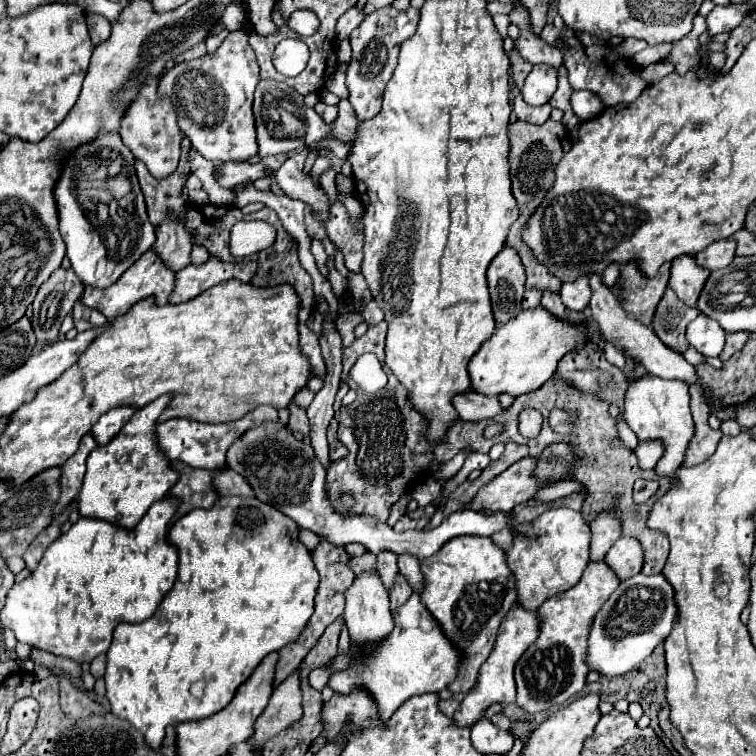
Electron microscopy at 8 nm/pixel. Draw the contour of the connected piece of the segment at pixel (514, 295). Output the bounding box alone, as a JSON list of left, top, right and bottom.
[487,245,525,323]

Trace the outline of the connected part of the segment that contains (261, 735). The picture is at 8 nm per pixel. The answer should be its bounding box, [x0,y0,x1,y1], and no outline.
[251,669,301,747]

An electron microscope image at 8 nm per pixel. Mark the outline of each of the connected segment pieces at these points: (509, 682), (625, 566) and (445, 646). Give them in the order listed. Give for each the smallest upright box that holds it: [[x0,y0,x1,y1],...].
[[455,603,541,727],[605,537,643,579],[329,593,463,719]]

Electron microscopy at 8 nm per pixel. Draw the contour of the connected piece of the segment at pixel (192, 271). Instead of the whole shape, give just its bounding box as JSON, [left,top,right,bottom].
[171,255,255,303]

